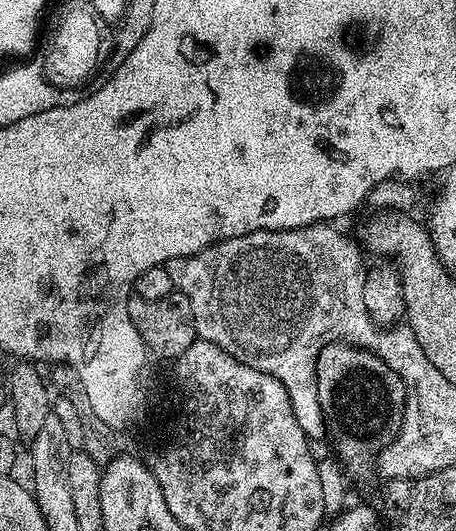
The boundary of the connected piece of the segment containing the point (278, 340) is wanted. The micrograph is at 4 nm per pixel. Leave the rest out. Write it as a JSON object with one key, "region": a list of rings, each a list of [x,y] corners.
{"region":[[[316,223],[314,227],[304,230],[302,233],[299,231],[254,231],[248,235],[242,235],[241,237],[235,237],[233,239],[223,239],[220,243],[212,243],[210,247],[205,248],[203,251],[199,251],[196,253],[196,255],[190,255],[184,259],[173,259],[170,263],[166,264],[169,277],[173,277],[173,285],[175,286],[175,290],[185,293],[185,297],[189,297],[189,305],[193,305],[193,321],[195,322],[196,336],[198,336],[200,339],[204,339],[205,341],[209,341],[213,345],[217,345],[222,351],[229,353],[237,361],[241,361],[245,365],[249,365],[261,373],[272,375],[275,379],[281,380],[282,384],[285,385],[285,391],[291,401],[295,416],[297,417],[300,425],[302,425],[302,429],[306,433],[308,440],[311,441],[316,441],[315,439],[323,439],[324,435],[326,434],[325,430],[319,427],[319,409],[322,405],[319,404],[318,385],[315,384],[315,364],[318,361],[318,355],[323,349],[325,349],[326,346],[329,346],[331,343],[346,343],[351,344],[354,347],[362,347],[363,344],[367,343],[367,331],[371,331],[371,326],[375,324],[373,320],[367,323],[367,320],[370,319],[369,312],[365,307],[364,302],[365,279],[367,271],[362,273],[362,275],[359,275],[359,264],[365,261],[364,256],[359,253],[357,248],[355,248],[354,241],[351,239],[346,239],[346,237],[343,236],[342,233],[339,232],[335,227],[338,226],[328,225],[327,223]]]}

